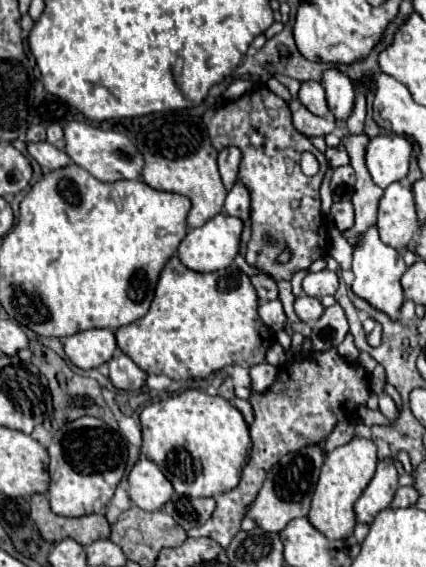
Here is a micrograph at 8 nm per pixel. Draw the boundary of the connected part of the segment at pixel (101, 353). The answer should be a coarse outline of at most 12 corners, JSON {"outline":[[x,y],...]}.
{"outline":[[88,329],[64,339],[80,369],[106,363],[116,351],[112,329]]}

